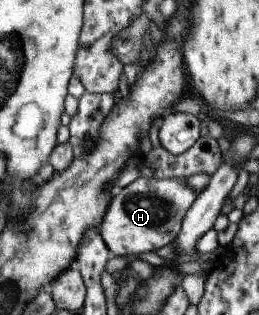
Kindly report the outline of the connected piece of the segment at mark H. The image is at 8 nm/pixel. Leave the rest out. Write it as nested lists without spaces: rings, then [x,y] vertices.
[[[135,179],[132,183],[110,193],[111,198],[103,213],[98,235],[113,255],[141,255],[164,253],[180,231],[183,215],[198,193],[180,179]]]

